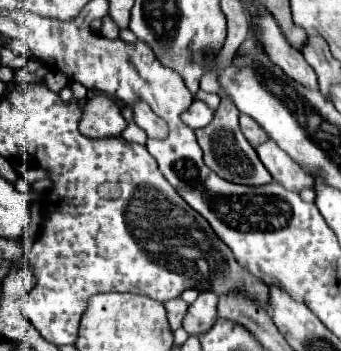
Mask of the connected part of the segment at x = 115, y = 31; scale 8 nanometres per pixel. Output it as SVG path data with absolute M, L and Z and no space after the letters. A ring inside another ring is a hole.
M104 16L104 24L102 24L102 30L100 30L100 34L104 36L104 38L110 38L110 40L116 40L116 38L120 38L120 28L108 18L108 16Z

